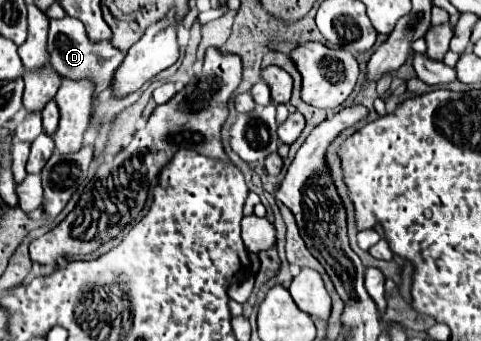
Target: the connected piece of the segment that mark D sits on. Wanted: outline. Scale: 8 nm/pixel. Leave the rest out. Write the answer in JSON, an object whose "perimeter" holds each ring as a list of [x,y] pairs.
{"perimeter":[[[75,18],[51,20],[49,26],[49,64],[63,78],[91,78],[95,82],[95,98],[113,82],[113,74],[123,62],[123,52],[113,48],[109,42],[89,42],[83,22]]]}

